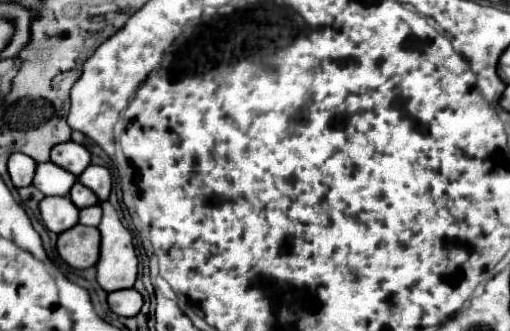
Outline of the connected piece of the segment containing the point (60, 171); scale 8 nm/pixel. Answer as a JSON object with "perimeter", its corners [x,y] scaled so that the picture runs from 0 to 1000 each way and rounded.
{"perimeter":[[[82,489],[71,502],[67,526],[67,562],[86,586],[86,592],[129,592],[133,574],[145,562],[153,538],[129,520],[125,508],[102,495],[102,489]]]}

